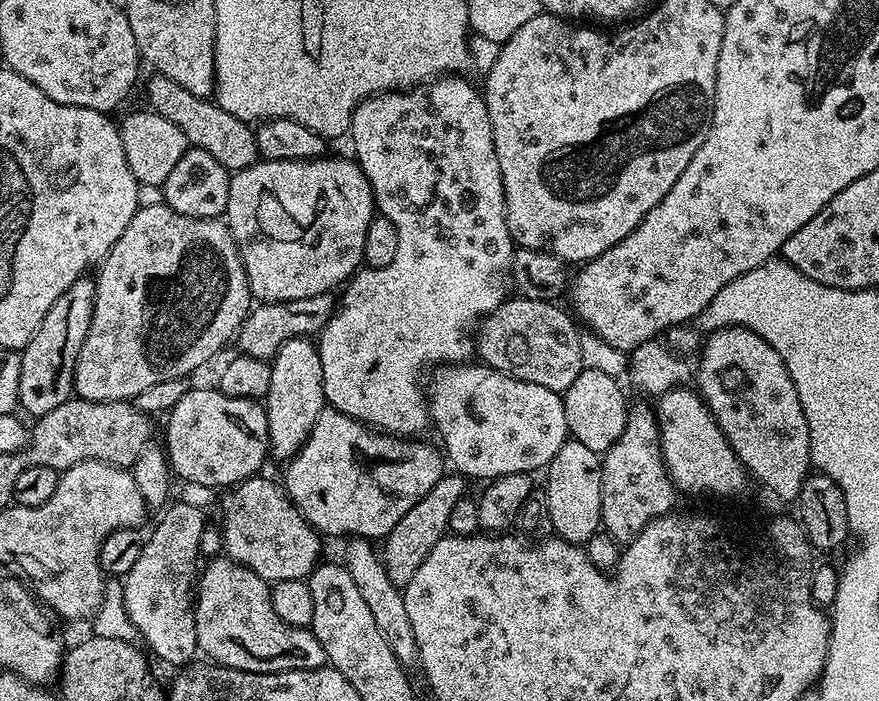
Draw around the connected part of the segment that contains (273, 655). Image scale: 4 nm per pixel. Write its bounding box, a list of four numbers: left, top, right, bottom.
[194,558,326,672]

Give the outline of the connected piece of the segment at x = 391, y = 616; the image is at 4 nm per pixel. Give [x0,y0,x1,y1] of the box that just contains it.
[342,538,420,666]

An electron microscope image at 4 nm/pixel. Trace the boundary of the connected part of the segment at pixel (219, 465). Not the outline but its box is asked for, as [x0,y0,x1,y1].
[163,387,270,489]

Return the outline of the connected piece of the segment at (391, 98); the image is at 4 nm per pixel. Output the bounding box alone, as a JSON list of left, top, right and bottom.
[318,74,514,438]

